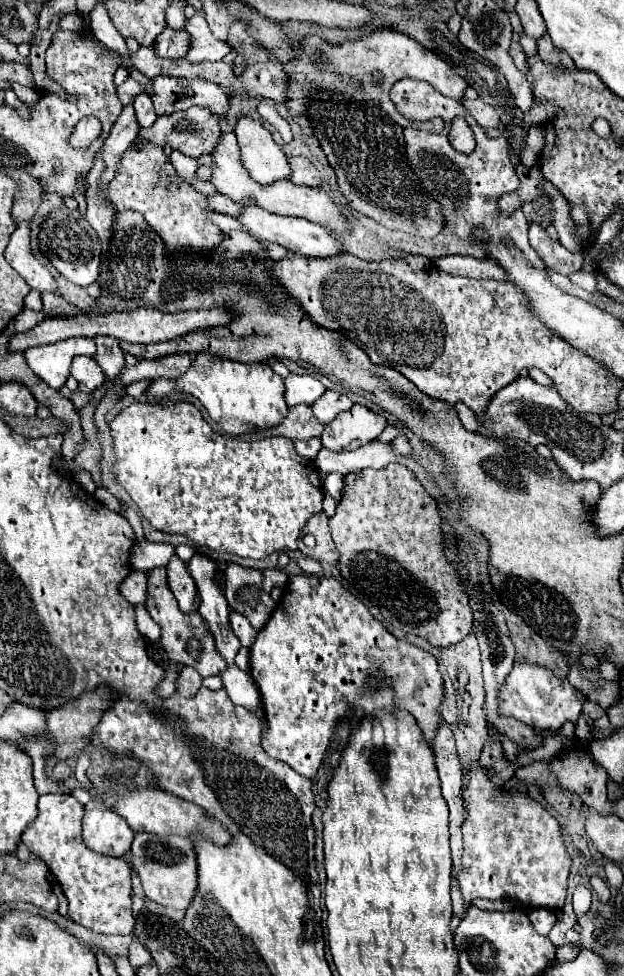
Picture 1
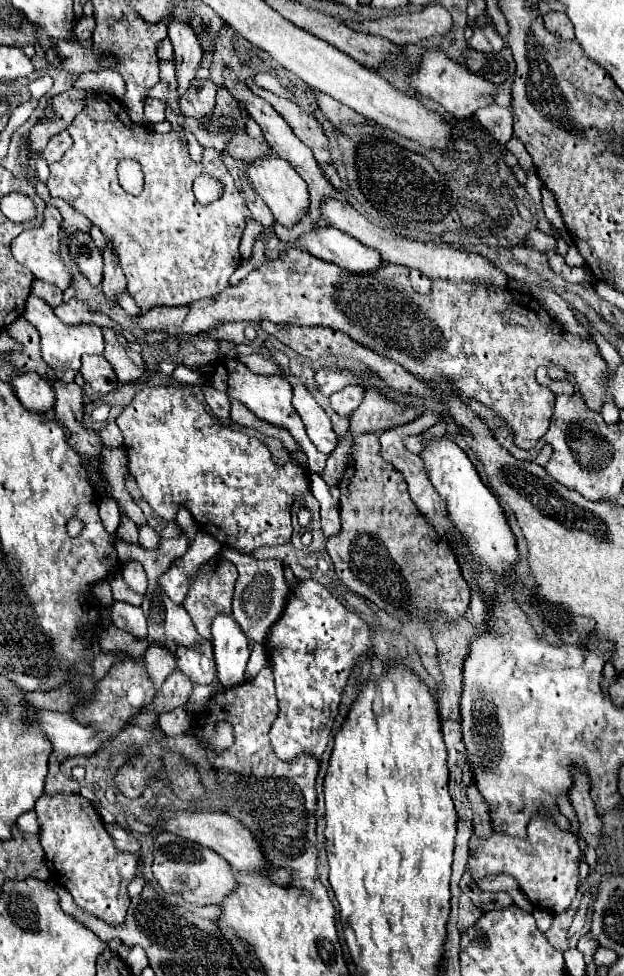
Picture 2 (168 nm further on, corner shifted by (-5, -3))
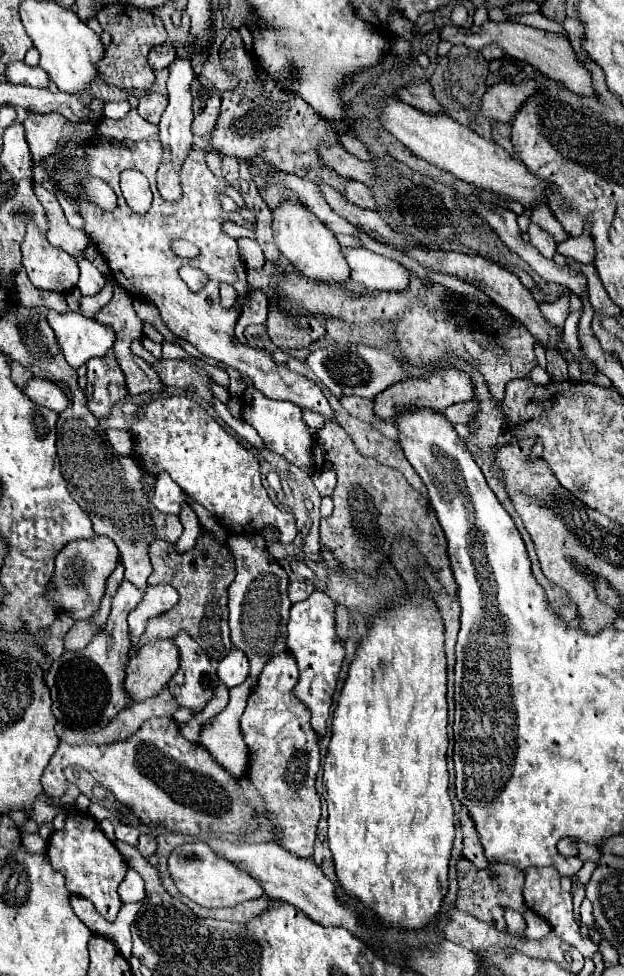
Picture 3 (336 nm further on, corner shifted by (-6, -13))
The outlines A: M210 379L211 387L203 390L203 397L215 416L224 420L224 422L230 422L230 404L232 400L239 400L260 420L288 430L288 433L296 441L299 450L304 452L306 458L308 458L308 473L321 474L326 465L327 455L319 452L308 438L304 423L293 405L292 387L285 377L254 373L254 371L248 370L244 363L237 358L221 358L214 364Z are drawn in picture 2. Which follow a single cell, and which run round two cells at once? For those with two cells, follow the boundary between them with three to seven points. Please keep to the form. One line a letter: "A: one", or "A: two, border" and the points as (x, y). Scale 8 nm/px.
A: one

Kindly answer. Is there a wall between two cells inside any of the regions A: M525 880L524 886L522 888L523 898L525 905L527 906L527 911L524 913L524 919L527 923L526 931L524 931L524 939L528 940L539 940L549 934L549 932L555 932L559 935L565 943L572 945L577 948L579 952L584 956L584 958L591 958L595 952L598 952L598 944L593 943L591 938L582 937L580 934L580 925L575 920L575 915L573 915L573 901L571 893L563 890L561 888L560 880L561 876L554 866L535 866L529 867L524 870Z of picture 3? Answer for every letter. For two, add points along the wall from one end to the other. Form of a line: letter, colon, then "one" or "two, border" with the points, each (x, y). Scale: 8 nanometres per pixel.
A: two, border (527, 909), (531, 909), (540, 915), (552, 930)

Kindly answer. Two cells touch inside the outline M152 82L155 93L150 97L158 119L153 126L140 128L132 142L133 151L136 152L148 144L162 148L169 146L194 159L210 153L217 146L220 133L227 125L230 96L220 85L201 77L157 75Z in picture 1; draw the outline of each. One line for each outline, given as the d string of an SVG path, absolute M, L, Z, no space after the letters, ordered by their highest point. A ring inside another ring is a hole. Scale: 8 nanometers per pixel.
M157 75L152 80L153 95L150 95L157 116L172 115L190 107L202 107L220 118L227 125L230 96L220 85L201 77L181 78Z
M190 107L185 111L177 111L172 115L158 116L158 119L149 128L140 128L136 139L132 142L133 151L142 146L154 145L155 147L169 146L171 149L181 151L183 155L197 159L205 153L210 153L217 146L220 133L224 129L220 118L202 107Z

